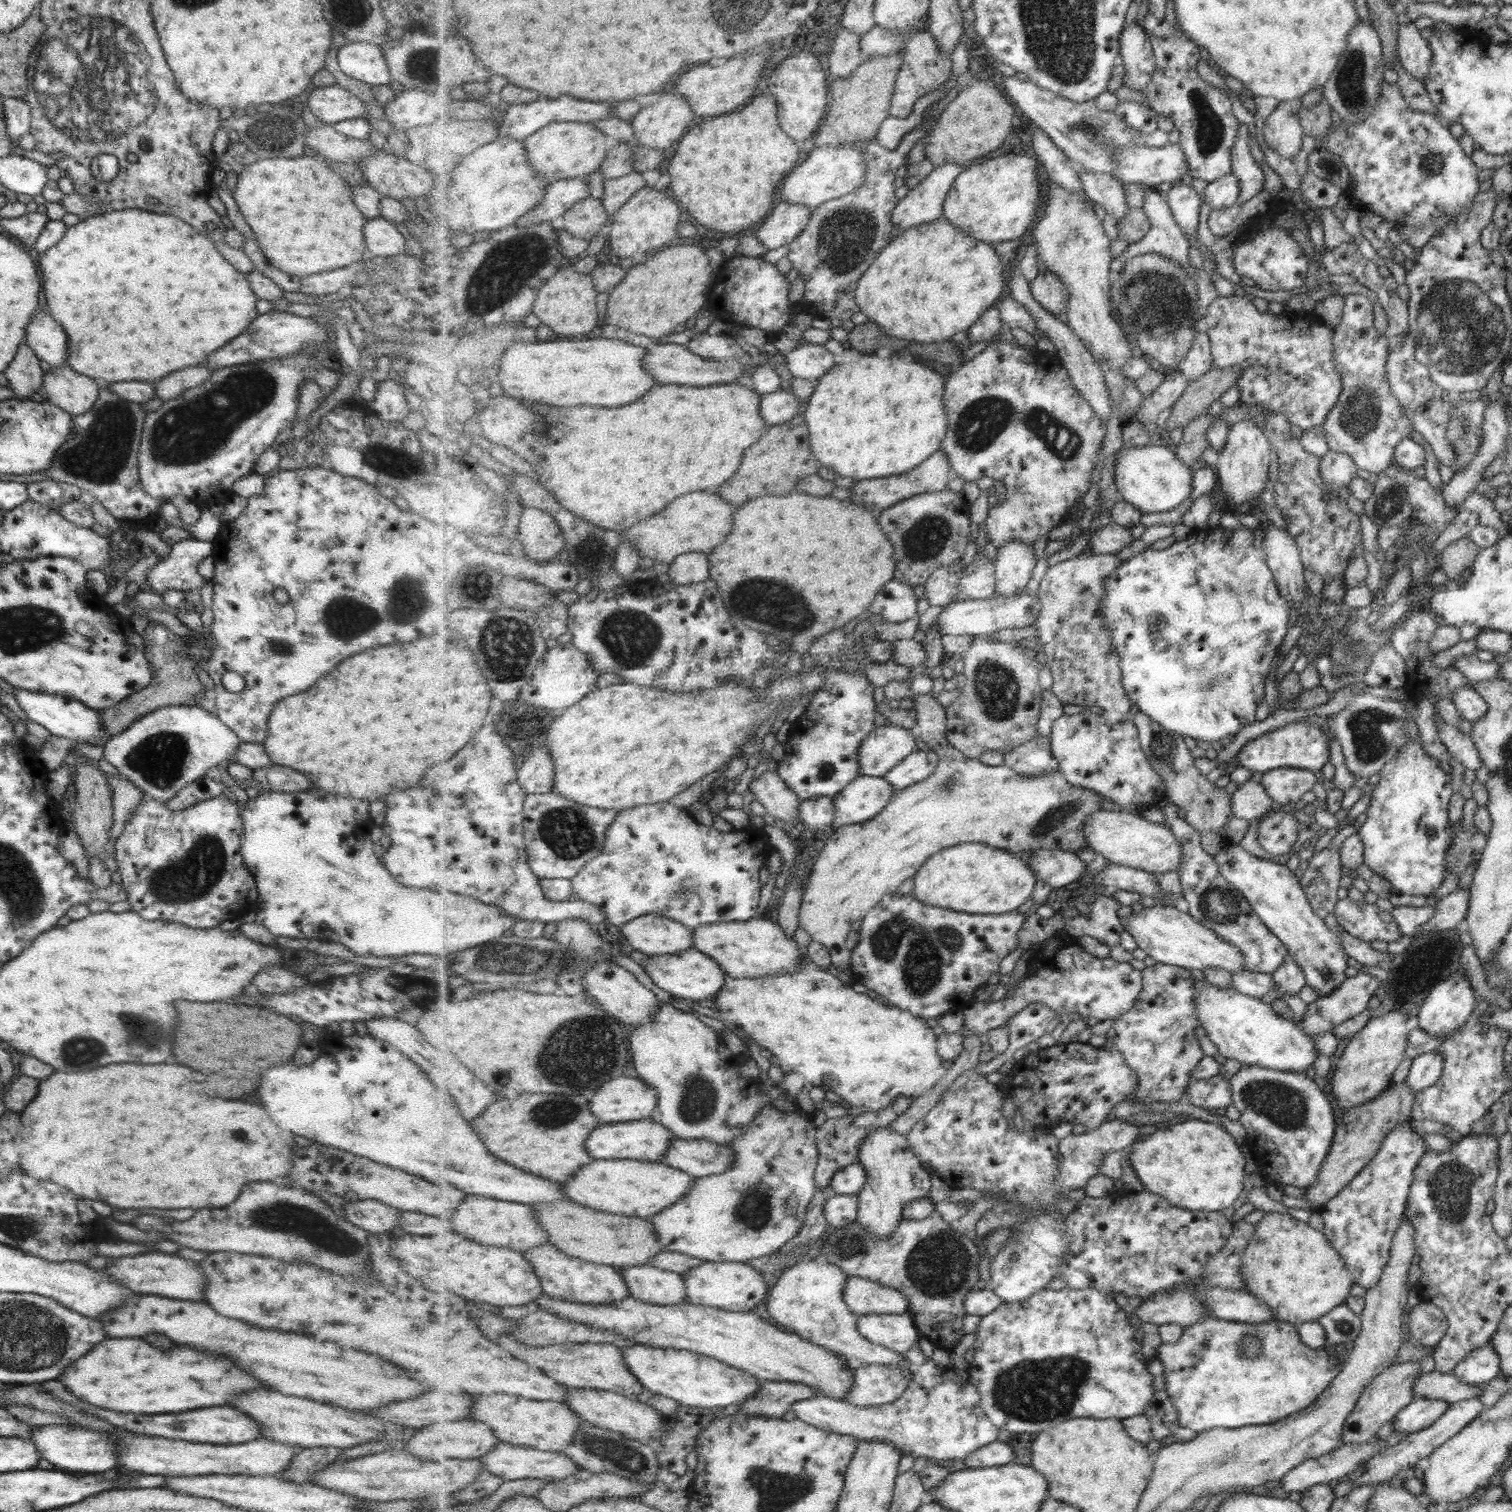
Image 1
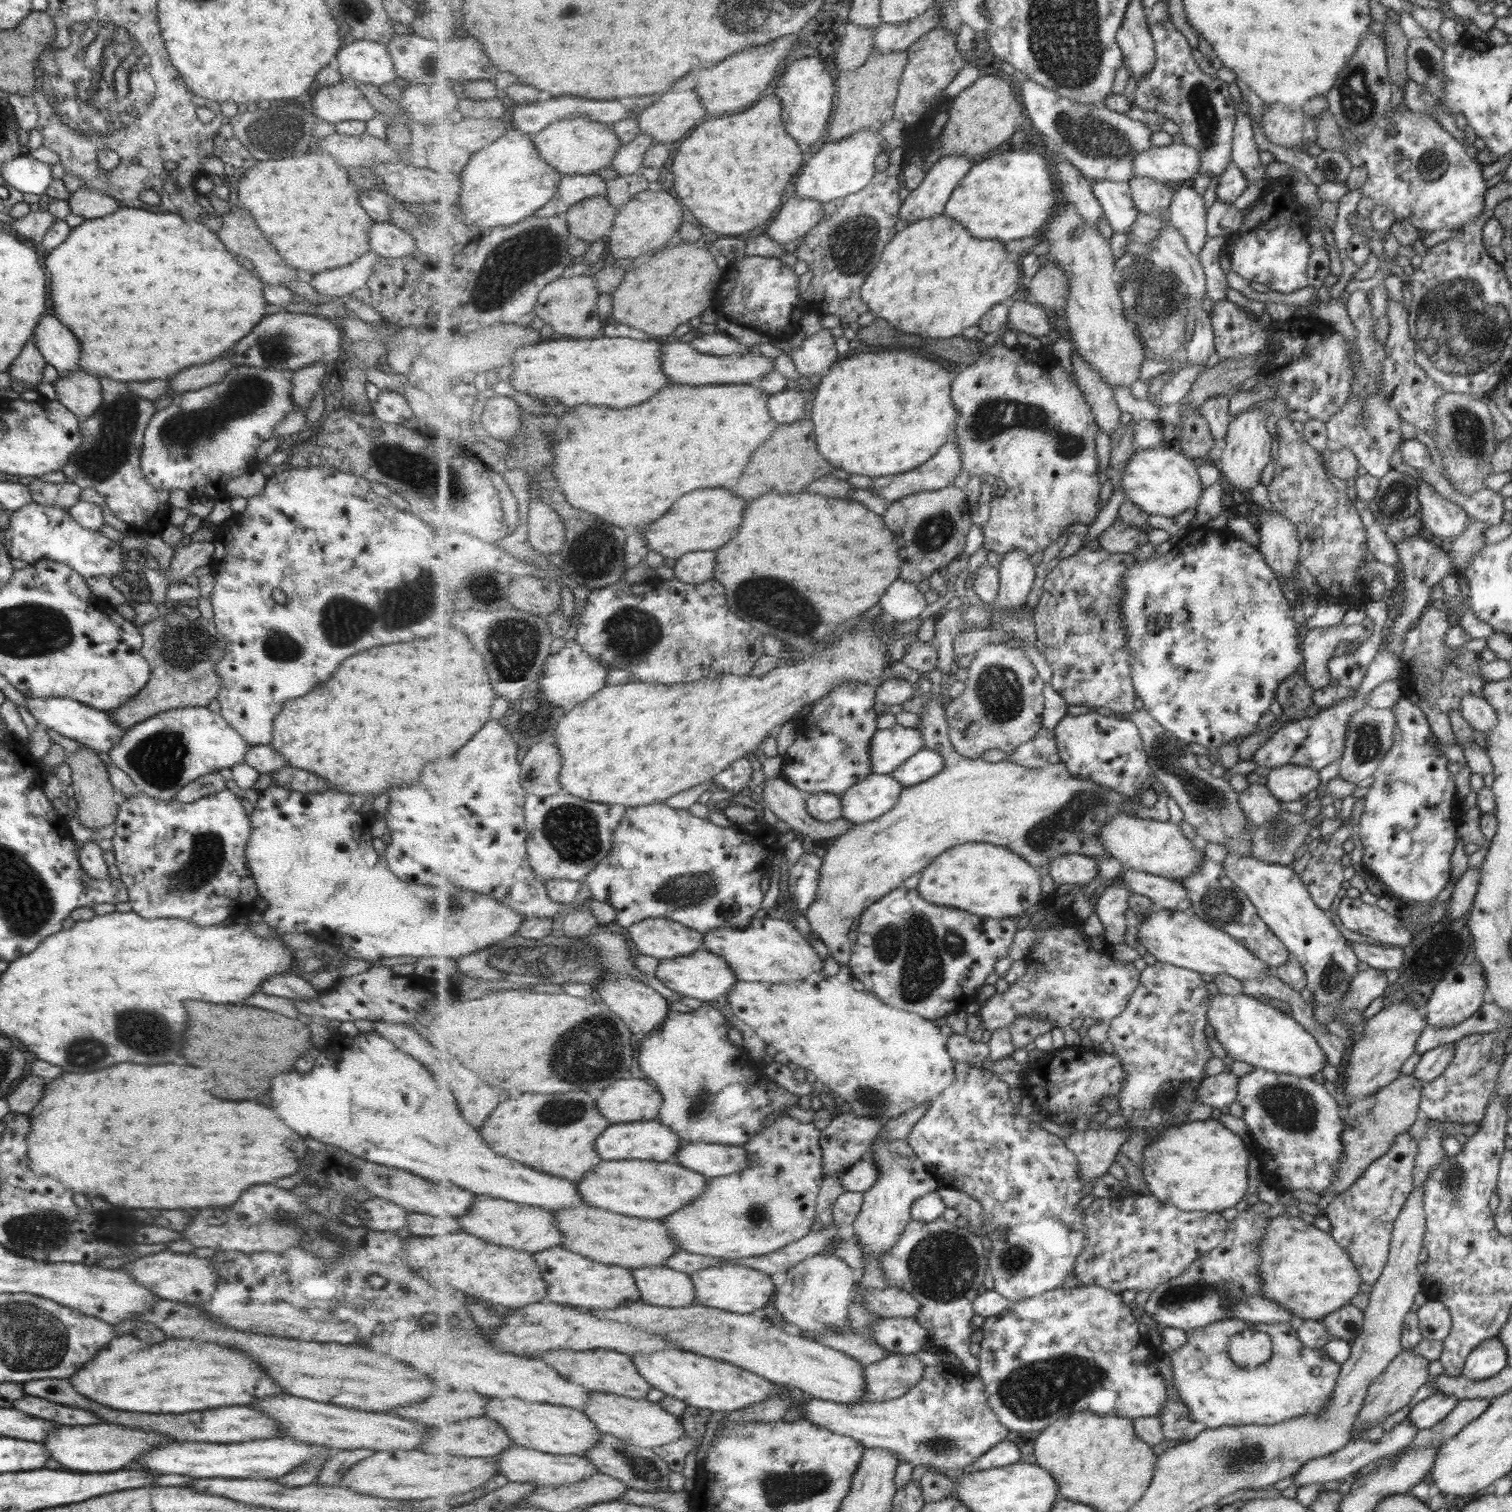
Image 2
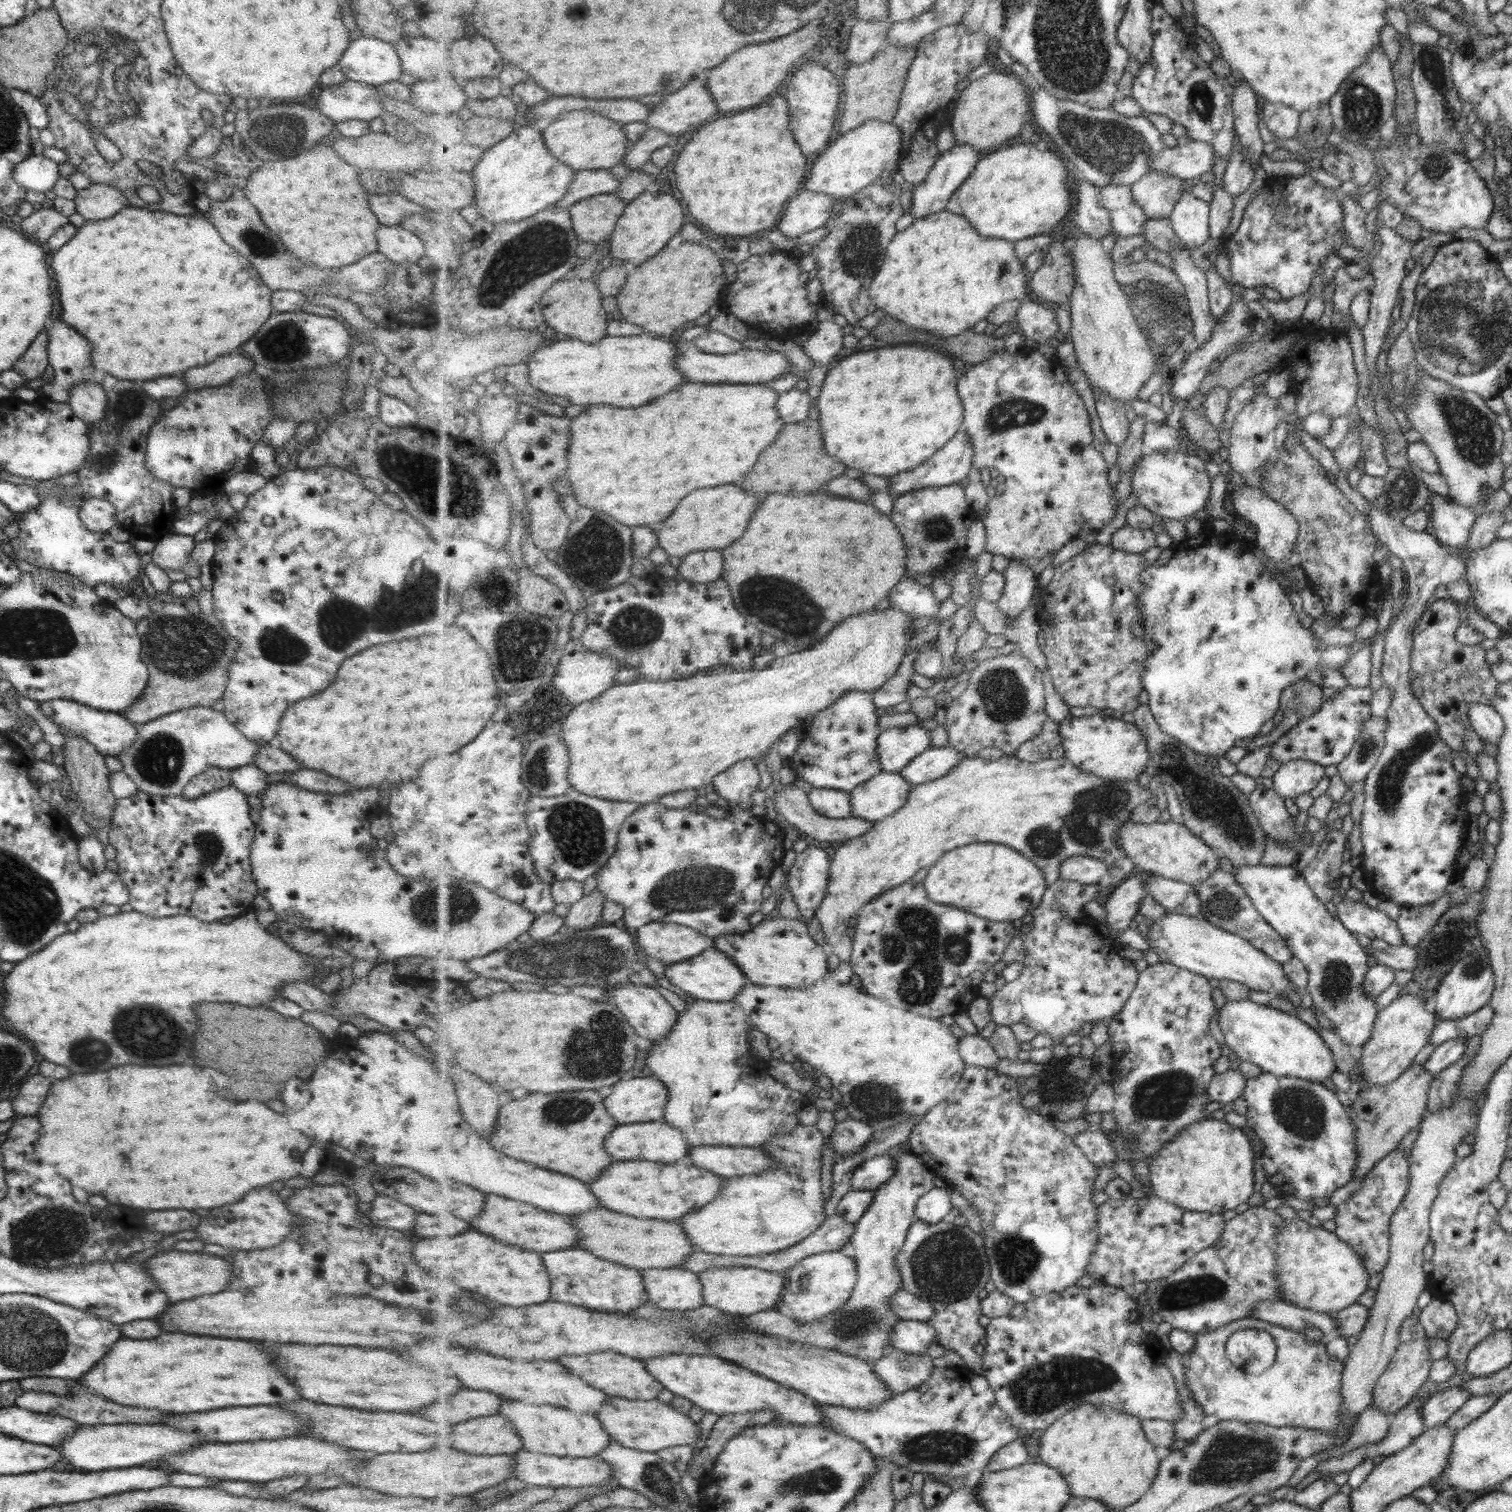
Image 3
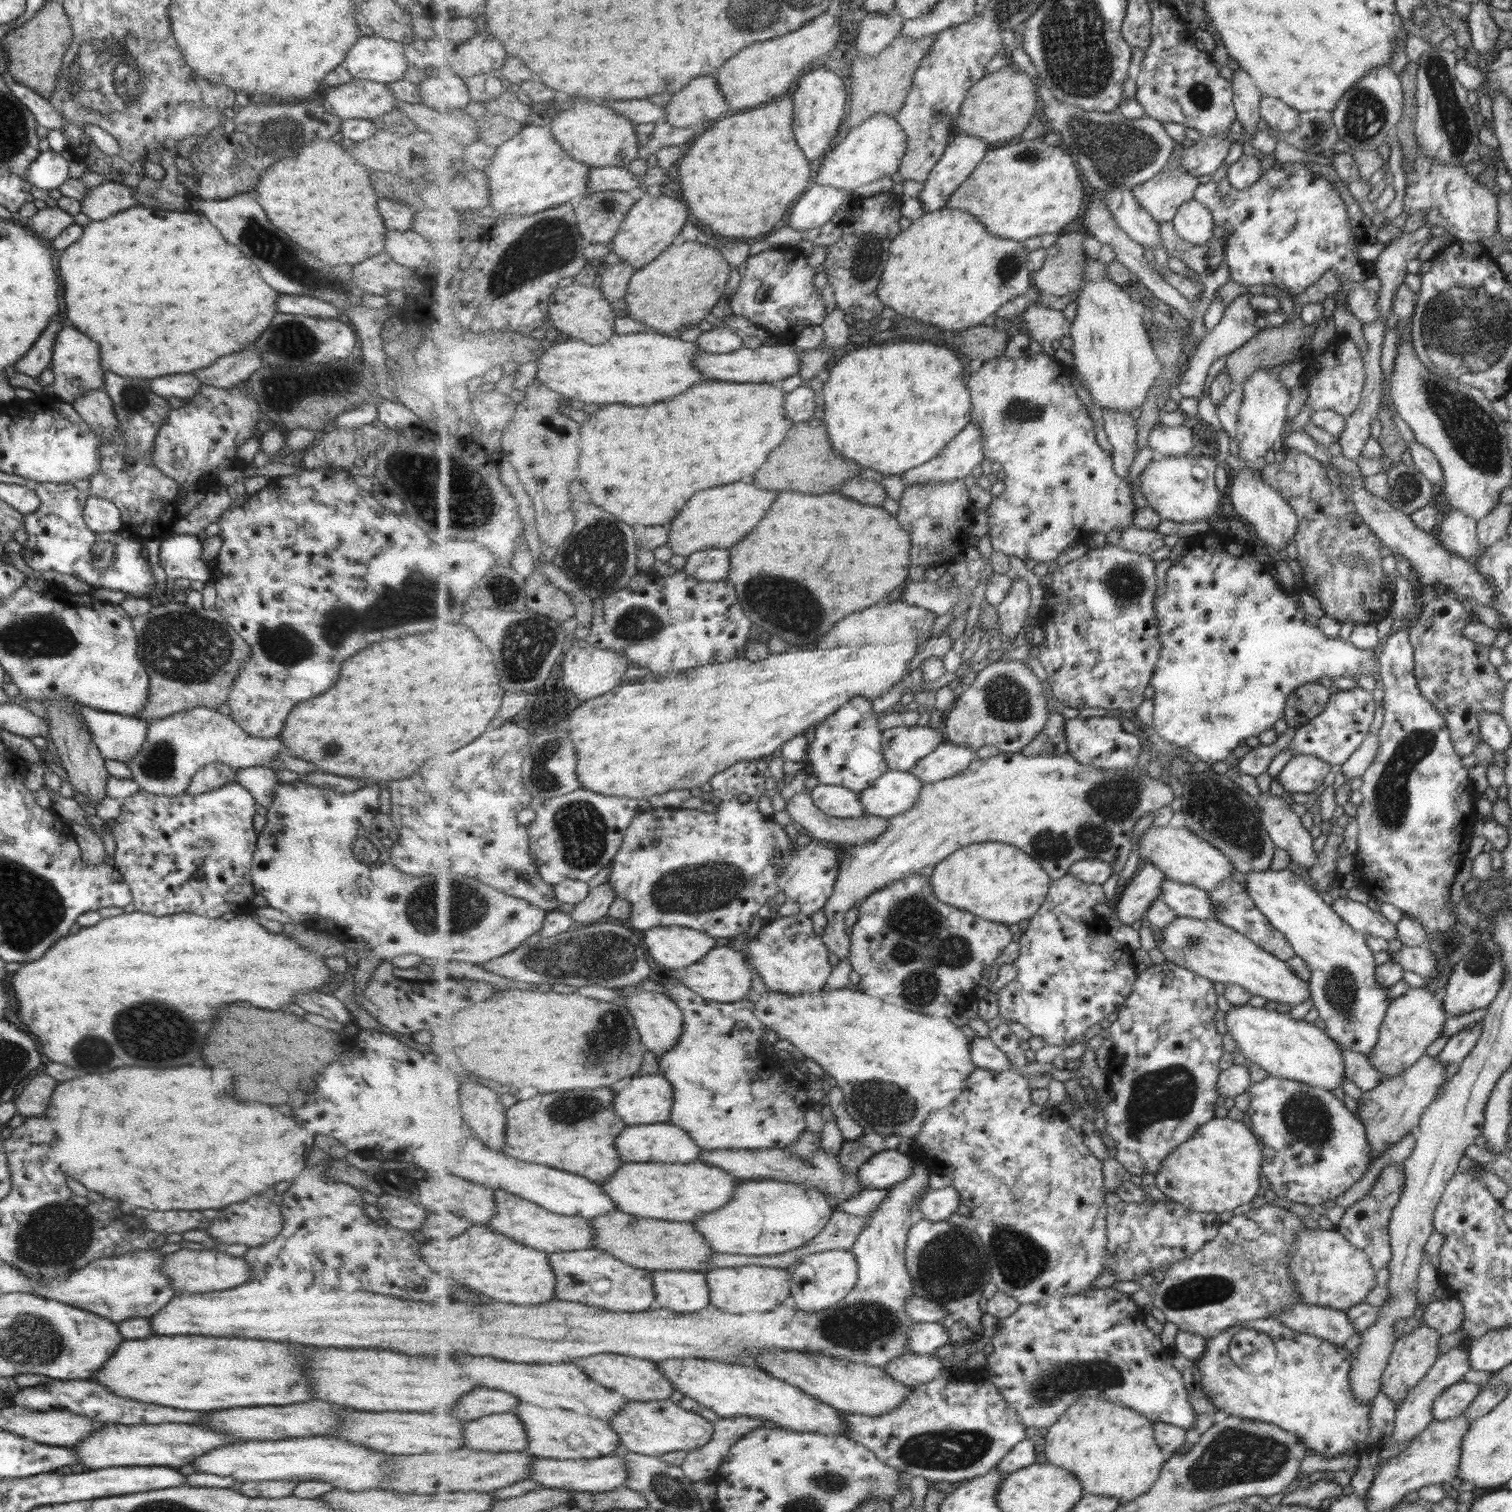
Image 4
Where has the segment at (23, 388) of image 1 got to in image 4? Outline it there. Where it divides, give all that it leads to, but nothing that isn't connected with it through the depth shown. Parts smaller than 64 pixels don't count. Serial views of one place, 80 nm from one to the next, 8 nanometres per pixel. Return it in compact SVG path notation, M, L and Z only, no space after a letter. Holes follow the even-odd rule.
M51 322L45 326L45 330L39 334L37 346L33 344L27 354L15 362L15 371L27 377L37 378L43 370L50 364L51 345L53 344L53 334L61 328L59 322Z

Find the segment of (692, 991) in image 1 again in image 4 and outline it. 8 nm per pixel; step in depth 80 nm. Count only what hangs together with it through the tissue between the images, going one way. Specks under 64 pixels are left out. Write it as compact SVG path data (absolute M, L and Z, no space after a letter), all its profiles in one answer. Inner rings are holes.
M733 946L716 947L710 950L708 955L705 955L697 964L693 966L687 966L683 970L677 970L671 973L673 976L679 979L679 984L684 988L689 988L700 994L703 998L709 999L715 1002L732 1003L747 998L748 992L751 992L753 988L754 972L749 964L746 962L744 954Z

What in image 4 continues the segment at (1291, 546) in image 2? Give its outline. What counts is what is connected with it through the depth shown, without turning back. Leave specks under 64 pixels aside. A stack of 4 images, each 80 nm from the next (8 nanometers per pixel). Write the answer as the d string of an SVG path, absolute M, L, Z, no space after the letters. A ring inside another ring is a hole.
M1244 468L1231 473L1229 489L1229 502L1231 510L1241 516L1243 522L1251 530L1255 539L1263 544L1272 546L1273 550L1284 550L1287 542L1296 534L1297 517L1279 492L1263 483L1257 471Z

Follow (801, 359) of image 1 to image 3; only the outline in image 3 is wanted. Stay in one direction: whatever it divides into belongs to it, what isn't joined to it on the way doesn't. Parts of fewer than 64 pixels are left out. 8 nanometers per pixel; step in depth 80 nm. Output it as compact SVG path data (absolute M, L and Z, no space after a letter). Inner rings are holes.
M831 320L819 322L813 335L803 344L804 352L817 366L833 365L843 351L843 336L847 327L841 327Z

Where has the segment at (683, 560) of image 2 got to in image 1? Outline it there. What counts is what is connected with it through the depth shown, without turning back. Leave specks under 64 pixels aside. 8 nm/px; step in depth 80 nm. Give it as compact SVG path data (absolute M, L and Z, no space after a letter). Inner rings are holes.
M702 552L682 554L670 563L668 575L680 585L705 582L710 578L709 557Z

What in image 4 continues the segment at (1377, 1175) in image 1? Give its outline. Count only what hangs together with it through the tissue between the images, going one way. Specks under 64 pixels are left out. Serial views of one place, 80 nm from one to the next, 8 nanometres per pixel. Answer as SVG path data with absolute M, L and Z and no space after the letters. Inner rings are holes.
M1391 1163L1385 1165L1367 1194L1345 1209L1337 1225L1337 1231L1341 1233L1341 1236L1351 1246L1357 1247L1366 1254L1371 1268L1374 1268L1375 1271L1385 1268L1390 1259L1388 1218L1391 1209L1397 1204L1404 1180L1402 1164Z

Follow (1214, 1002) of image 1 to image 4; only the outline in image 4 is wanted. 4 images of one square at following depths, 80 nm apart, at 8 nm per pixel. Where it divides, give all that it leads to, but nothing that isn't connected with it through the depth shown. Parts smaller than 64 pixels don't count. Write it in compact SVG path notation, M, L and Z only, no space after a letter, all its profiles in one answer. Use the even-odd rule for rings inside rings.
M1248 1004L1231 1005L1225 1020L1228 1034L1236 1044L1238 1059L1256 1064L1271 1076L1293 1079L1329 1092L1340 1087L1345 1079L1340 1048L1323 1029L1311 1022L1293 1020L1288 1014Z

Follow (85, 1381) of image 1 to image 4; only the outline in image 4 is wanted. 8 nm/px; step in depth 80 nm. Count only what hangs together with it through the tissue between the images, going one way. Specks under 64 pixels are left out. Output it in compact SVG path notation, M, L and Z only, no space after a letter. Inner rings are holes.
M151 1336L145 1340L123 1340L115 1354L93 1374L93 1382L105 1386L109 1392L137 1402L151 1402L157 1406L171 1406L179 1410L223 1410L235 1406L285 1406L309 1398L307 1382L301 1370L301 1346L277 1344L243 1338L201 1338L201 1336Z

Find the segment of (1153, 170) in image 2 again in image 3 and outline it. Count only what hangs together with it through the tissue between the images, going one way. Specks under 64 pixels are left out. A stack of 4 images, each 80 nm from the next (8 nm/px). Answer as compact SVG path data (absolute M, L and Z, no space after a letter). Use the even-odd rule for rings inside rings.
M1191 140L1175 148L1165 148L1152 162L1157 172L1167 172L1170 176L1195 181L1197 176L1213 170L1216 162L1213 146L1201 140Z

